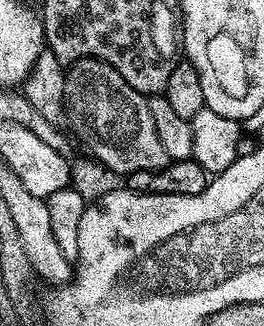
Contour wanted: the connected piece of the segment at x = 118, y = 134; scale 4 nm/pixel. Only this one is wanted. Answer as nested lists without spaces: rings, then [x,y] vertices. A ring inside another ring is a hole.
[[[76,60],[68,69],[64,100],[66,123],[92,152],[88,153],[109,170],[126,174],[141,170],[158,172],[167,167],[169,161],[165,150],[161,150],[147,101],[144,93],[133,90],[123,75],[103,60]]]

